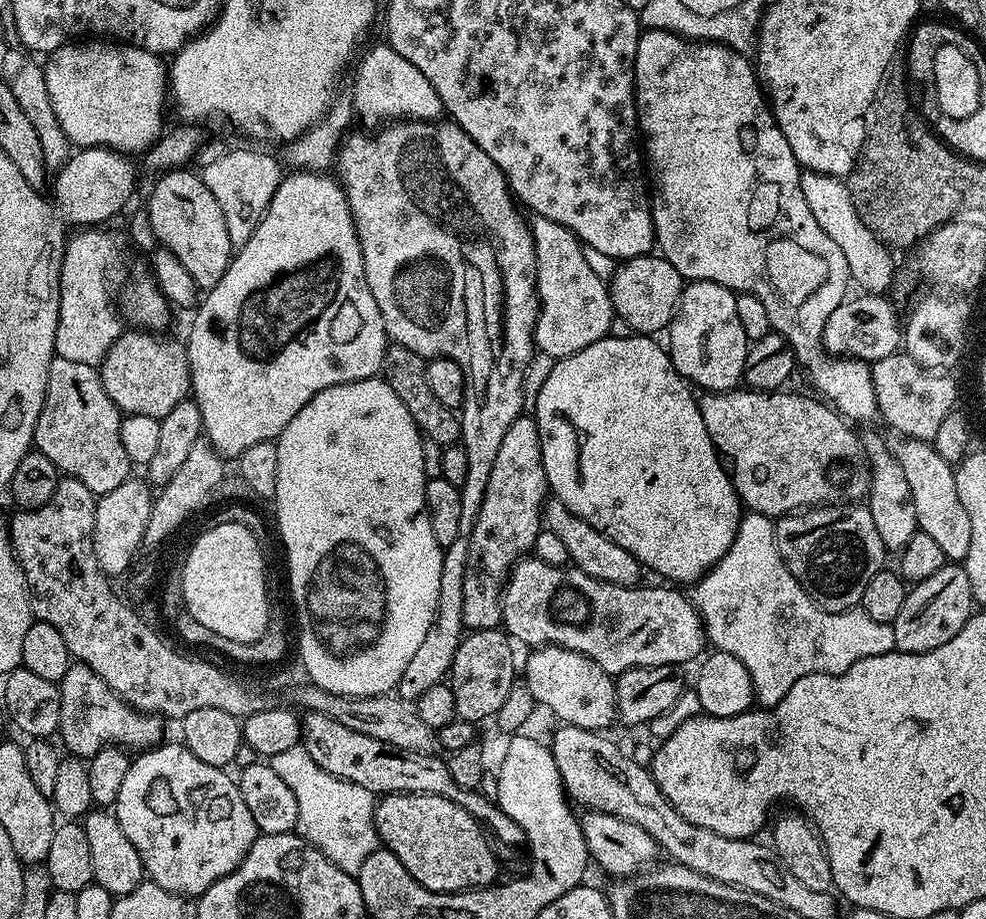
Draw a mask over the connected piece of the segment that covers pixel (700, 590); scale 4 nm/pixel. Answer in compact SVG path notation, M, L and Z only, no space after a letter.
M745 511L740 517L736 541L707 576L702 576L691 587L690 599L704 623L709 643L719 651L730 653L742 661L752 675L752 690L757 705L770 710L806 674L825 672L842 674L862 658L886 654L896 647L891 624L874 622L862 610L826 612L790 574L776 545L776 526L771 516Z

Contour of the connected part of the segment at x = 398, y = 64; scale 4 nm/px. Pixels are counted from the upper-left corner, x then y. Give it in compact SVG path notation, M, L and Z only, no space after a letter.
M380 42L365 52L358 64L350 95L358 120L372 130L398 120L439 121L445 115L444 104L434 86L426 82L426 74L422 74L386 42Z

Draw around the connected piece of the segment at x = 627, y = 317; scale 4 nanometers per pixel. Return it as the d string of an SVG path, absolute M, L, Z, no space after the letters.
M649 254L617 263L607 286L612 310L619 323L621 320L628 327L625 329L633 333L652 336L663 333L672 323L685 283L684 277L678 274L678 270L674 270L674 266L670 266L666 256Z

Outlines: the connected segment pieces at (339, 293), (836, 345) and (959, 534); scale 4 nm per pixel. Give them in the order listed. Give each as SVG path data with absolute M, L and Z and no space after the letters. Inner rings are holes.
M292 170L281 179L278 190L274 190L274 198L270 198L270 206L266 214L258 222L254 234L250 234L250 242L235 249L232 261L228 263L226 274L218 278L214 287L207 289L195 309L196 317L192 320L192 329L186 339L188 353L188 373L192 375L191 399L195 400L202 414L203 435L209 444L225 458L238 458L254 442L275 441L286 430L290 418L314 398L322 390L330 386L338 386L355 380L365 380L377 375L384 366L384 352L388 349L389 339L382 322L382 314L378 310L378 302L374 302L374 294L370 294L370 286L366 282L366 272L362 262L362 250L358 242L358 234L354 226L352 211L340 181L331 175L323 176L320 170Z
M884 294L853 295L846 298L826 318L824 327L825 352L847 358L849 360L863 360L875 362L886 358L886 354L894 354L902 344L902 316L896 313L896 308ZM853 299L853 300L852 300Z
M900 438L897 441L894 451L906 473L906 482L910 482L917 529L930 534L949 561L963 562L966 550L970 550L970 514L966 514L966 506L962 506L962 498L958 498L955 467L948 464L927 440Z

